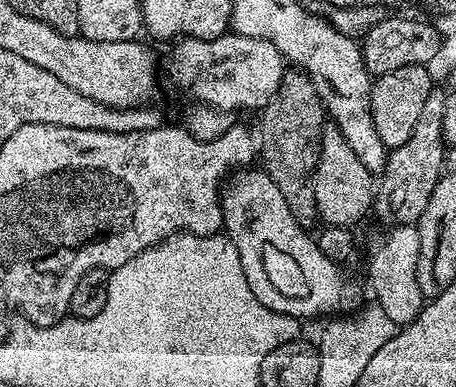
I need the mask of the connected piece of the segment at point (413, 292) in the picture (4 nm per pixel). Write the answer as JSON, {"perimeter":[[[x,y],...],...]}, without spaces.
{"perimeter":[[[402,224],[394,227],[393,232],[373,252],[369,260],[369,284],[373,287],[375,303],[382,308],[392,322],[398,326],[410,324],[421,313],[421,287],[423,281],[417,274],[417,263],[421,257],[421,243],[416,227]]]}

